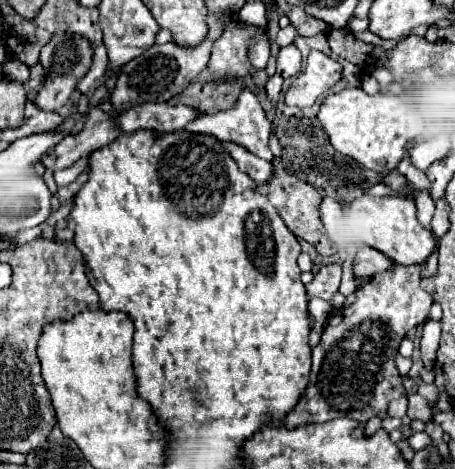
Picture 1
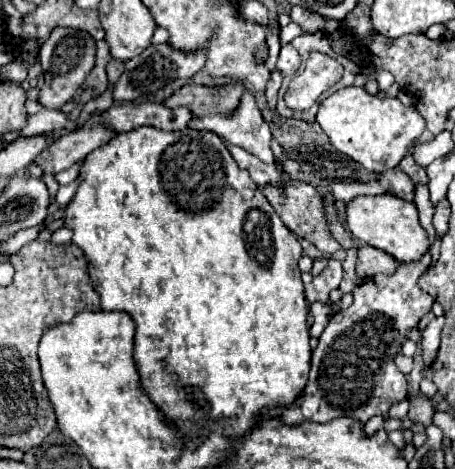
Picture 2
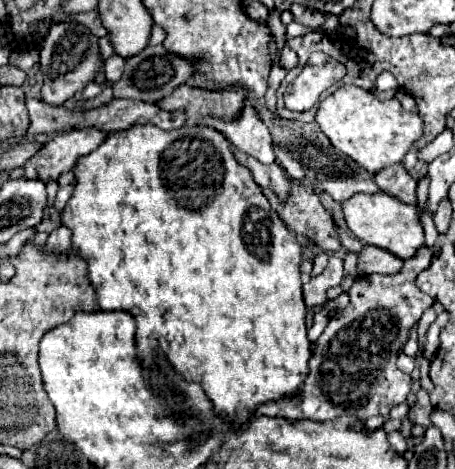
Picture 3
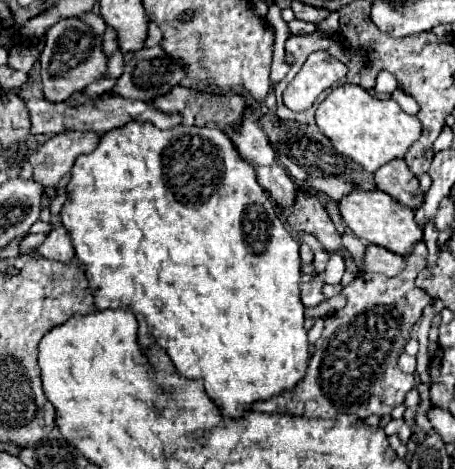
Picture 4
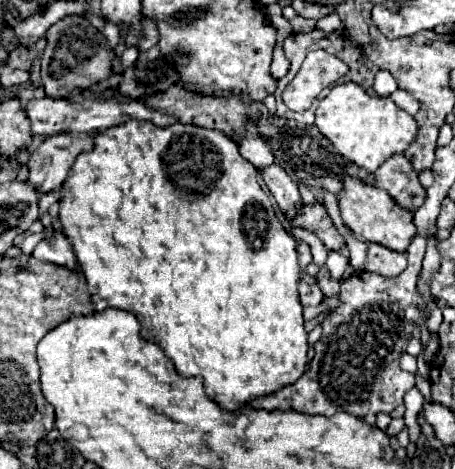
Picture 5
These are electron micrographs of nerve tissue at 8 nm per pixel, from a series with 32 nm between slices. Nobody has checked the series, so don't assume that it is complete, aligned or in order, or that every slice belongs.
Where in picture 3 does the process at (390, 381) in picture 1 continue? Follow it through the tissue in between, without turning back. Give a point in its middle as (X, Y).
(355, 372)

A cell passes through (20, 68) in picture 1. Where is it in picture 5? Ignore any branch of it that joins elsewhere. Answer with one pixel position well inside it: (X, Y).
(8, 77)

